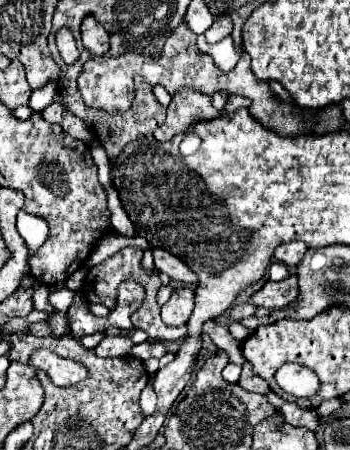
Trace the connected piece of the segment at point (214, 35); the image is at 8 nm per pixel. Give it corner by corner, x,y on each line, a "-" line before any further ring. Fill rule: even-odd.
217,16
215,22
213,22
213,26
205,32
205,38
207,38
207,42
213,44
213,42
219,42
219,40
223,40
225,36
229,36
231,30
233,30
231,18
229,18
229,16

